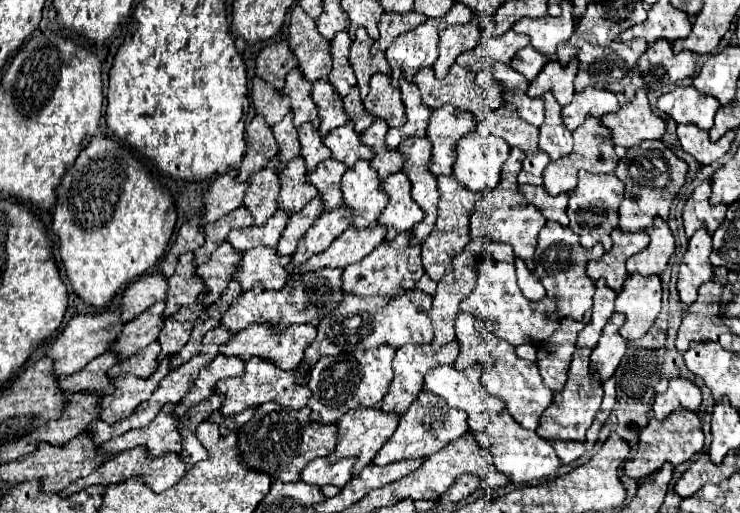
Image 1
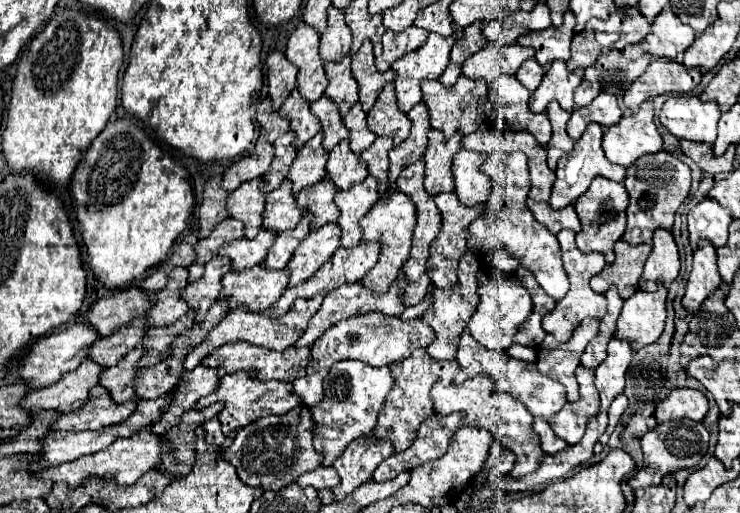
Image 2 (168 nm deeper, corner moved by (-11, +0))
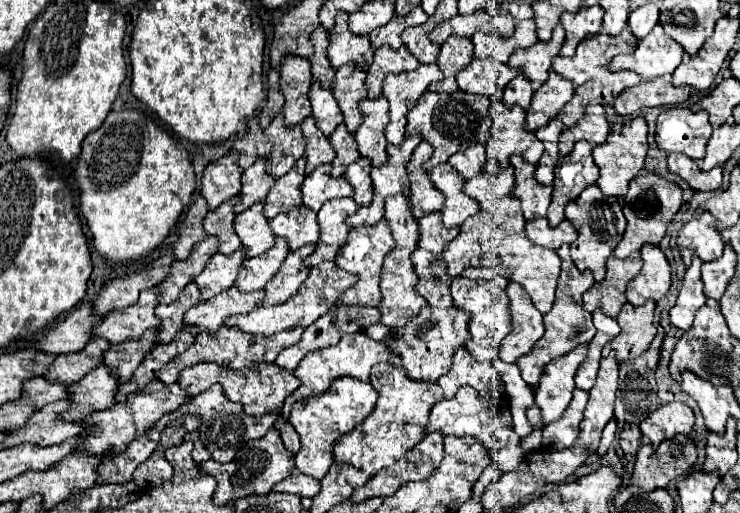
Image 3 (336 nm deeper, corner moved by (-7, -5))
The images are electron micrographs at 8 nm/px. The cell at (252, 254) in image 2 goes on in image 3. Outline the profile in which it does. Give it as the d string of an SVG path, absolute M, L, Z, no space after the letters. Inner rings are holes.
M233 251L231 255L221 255L215 253L209 263L205 265L203 273L195 279L195 285L201 291L201 301L207 301L215 295L219 295L221 291L229 289L235 283L237 271L241 267L241 263L245 261L245 251Z

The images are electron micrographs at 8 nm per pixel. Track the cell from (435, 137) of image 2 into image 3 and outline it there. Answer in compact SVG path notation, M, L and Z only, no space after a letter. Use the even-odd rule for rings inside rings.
M423 141L415 149L411 161L407 163L407 173L409 173L409 183L411 183L409 207L411 207L411 215L415 219L421 219L443 207L443 193L435 191L435 187L431 187L433 183L429 181L429 175L423 171L423 163L431 155L433 155L433 147Z

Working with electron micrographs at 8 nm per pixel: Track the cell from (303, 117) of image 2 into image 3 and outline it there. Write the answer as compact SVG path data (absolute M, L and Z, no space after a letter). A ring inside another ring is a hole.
M275 115L275 119L271 121L271 125L265 129L265 135L269 137L273 149L267 155L267 173L273 175L275 179L283 177L293 165L295 161L303 155L303 133L297 127L287 127L283 123L283 115Z

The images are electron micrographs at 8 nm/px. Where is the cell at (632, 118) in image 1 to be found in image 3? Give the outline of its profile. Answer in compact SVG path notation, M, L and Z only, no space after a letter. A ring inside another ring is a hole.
M637 117L637 119L629 121L627 125L623 125L621 131L611 133L609 139L603 145L593 147L593 161L599 167L597 187L603 191L603 195L615 197L615 199L625 199L629 181L635 179L635 175L641 171L645 155L647 155L647 149L649 149L647 123L643 121L643 117Z

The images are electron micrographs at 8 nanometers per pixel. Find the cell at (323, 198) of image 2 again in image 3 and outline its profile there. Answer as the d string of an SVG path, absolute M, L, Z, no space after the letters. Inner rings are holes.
M297 207L289 213L281 213L269 219L269 227L277 237L287 239L289 251L295 251L307 243L319 241L319 223L317 213L307 207Z

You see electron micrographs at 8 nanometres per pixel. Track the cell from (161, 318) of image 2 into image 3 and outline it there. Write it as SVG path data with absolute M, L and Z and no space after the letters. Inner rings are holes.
M147 289L141 293L139 301L131 307L109 311L97 327L93 327L93 337L101 337L109 343L121 343L127 339L139 339L147 329L155 329L161 321L155 317L157 291Z

